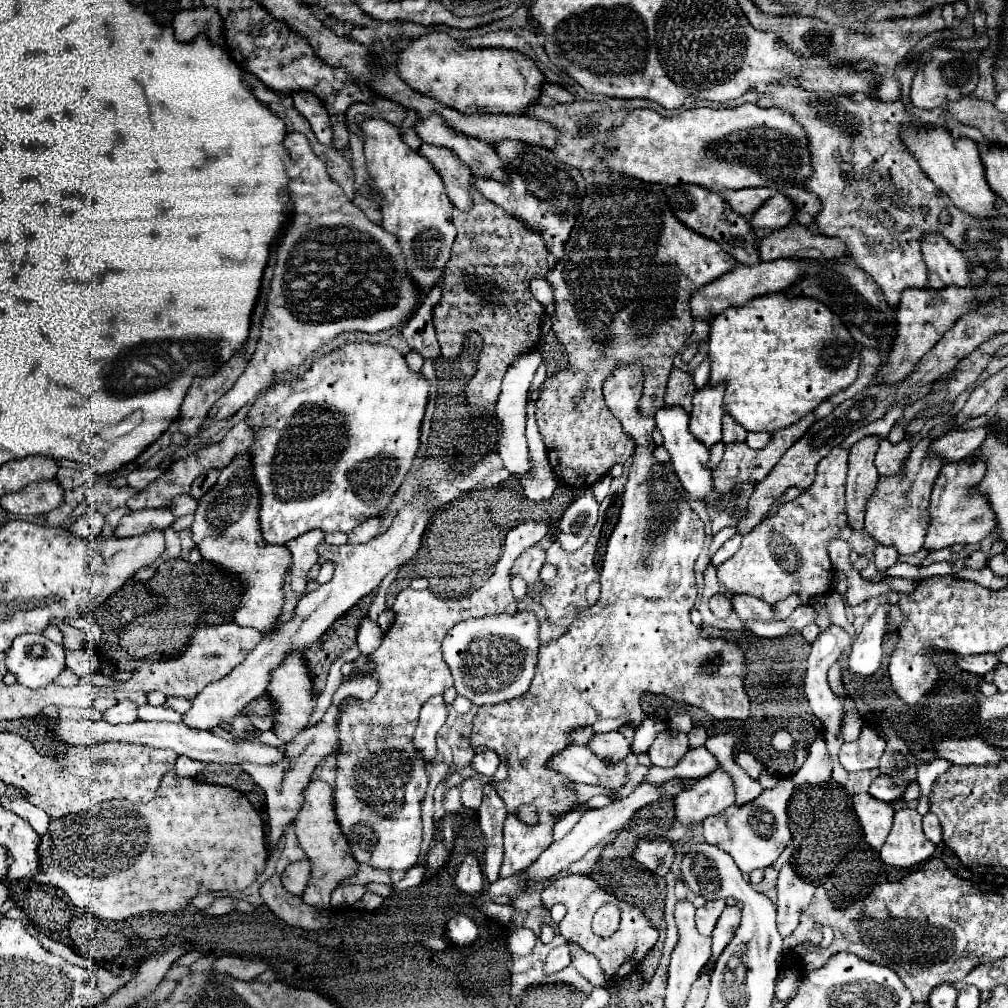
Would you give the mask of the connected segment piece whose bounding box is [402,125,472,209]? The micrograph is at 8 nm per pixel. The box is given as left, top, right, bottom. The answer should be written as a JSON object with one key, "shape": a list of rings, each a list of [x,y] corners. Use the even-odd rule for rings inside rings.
{"shape":[[[410,125],[402,133],[402,139],[410,149],[420,153],[422,157],[426,157],[434,165],[434,169],[438,171],[438,175],[442,177],[442,181],[446,185],[446,193],[448,193],[450,201],[458,209],[468,209],[472,205],[470,193],[468,193],[468,185],[472,181],[470,169],[466,171],[466,165],[460,163],[458,157],[454,153],[450,153],[450,149],[442,149],[442,147],[436,147],[436,145],[422,141],[418,137],[414,125]],[[466,173],[468,173],[468,177],[466,177]]]}

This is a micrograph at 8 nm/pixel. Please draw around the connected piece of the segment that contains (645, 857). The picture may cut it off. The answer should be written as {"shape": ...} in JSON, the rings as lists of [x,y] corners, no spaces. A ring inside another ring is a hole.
{"shape":[[[640,841],[634,849],[634,859],[644,863],[652,873],[666,875],[674,861],[674,847],[666,841]]]}

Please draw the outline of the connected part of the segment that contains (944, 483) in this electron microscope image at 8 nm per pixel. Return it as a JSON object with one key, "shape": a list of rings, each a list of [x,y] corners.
{"shape":[[[966,461],[946,463],[940,469],[930,495],[930,525],[924,541],[924,547],[928,551],[944,549],[954,543],[980,543],[988,533],[994,531],[994,517],[986,505],[986,499],[970,495],[970,489],[980,481],[982,473],[982,463],[970,465]]]}

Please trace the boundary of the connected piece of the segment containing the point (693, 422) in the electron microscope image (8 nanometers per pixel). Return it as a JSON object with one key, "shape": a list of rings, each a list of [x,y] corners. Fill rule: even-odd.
{"shape":[[[702,387],[694,395],[694,409],[690,413],[690,433],[704,443],[706,447],[712,447],[722,439],[722,387]]]}

